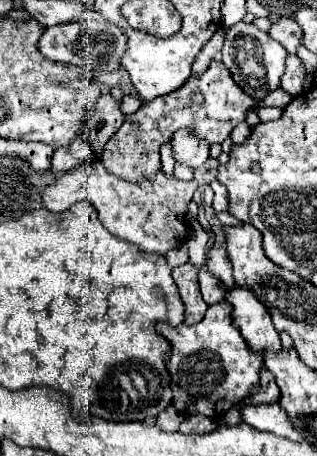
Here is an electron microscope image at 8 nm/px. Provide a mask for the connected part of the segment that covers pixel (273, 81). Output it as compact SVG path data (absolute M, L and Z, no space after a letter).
M239 22L227 28L227 36L223 44L223 64L231 70L233 80L257 100L267 96L271 90L279 88L279 80L285 70L285 56L287 56L285 48L279 42L271 40L267 32L257 30L253 24Z

